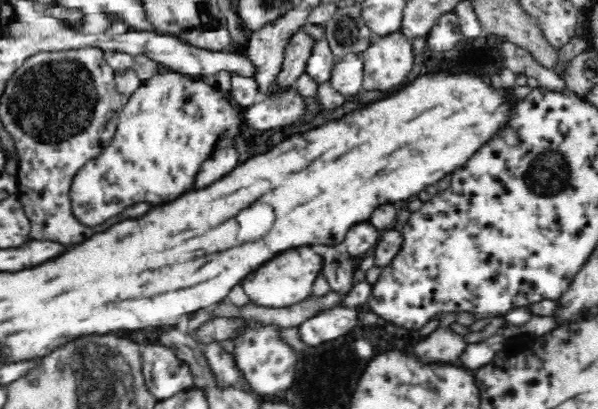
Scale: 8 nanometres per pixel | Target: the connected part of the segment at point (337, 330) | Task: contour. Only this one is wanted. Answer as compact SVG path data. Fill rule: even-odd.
M328 308L309 317L298 325L298 337L306 347L318 347L354 330L357 325L357 312L354 308Z

